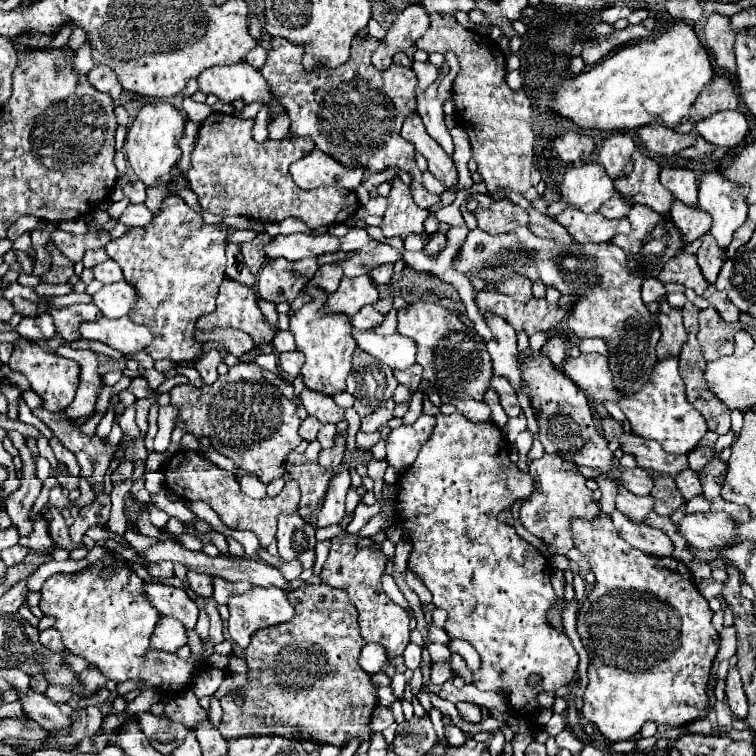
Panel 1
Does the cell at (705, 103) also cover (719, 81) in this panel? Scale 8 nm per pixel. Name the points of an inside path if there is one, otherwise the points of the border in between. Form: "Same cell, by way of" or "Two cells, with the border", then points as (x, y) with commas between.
Same cell, by way of (717, 94)

